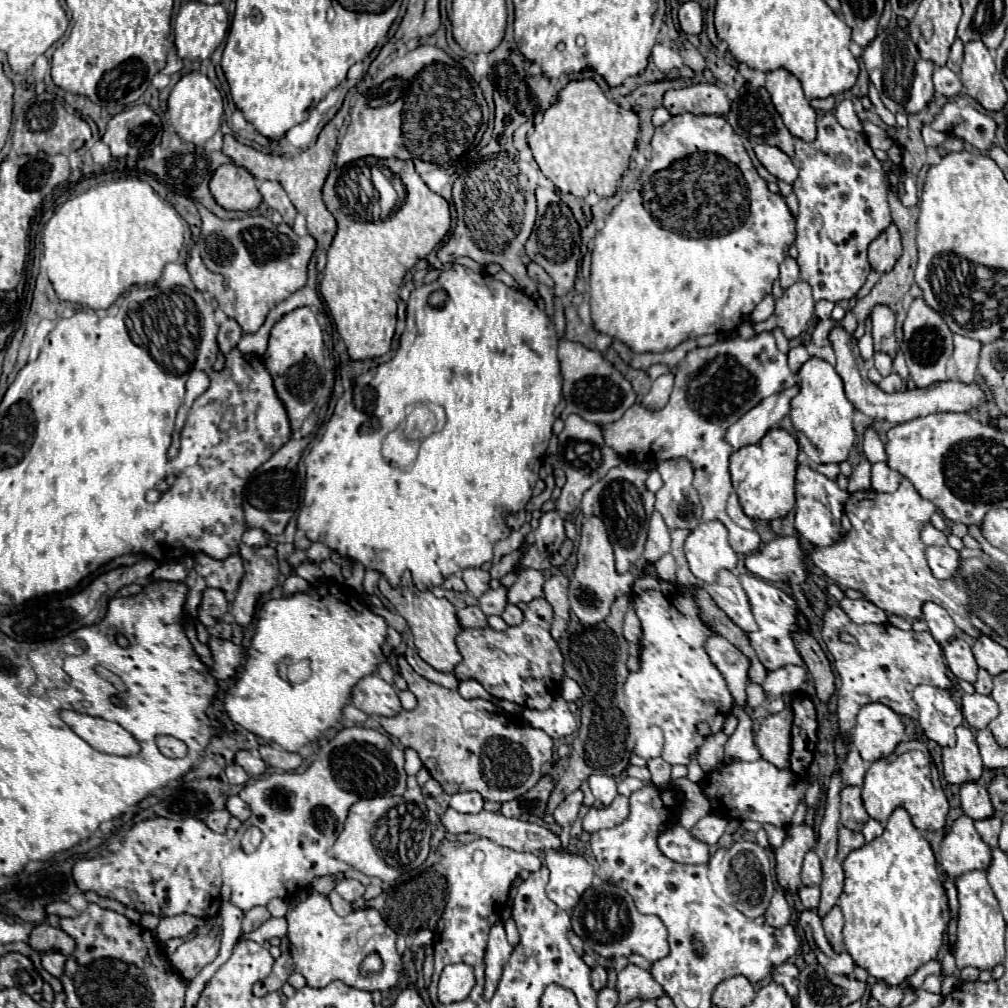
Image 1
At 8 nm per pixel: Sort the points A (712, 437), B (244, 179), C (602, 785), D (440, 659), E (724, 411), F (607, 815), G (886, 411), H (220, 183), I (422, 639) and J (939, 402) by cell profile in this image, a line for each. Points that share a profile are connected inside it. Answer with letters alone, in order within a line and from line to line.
A E
B H
C
D I
F
G J

